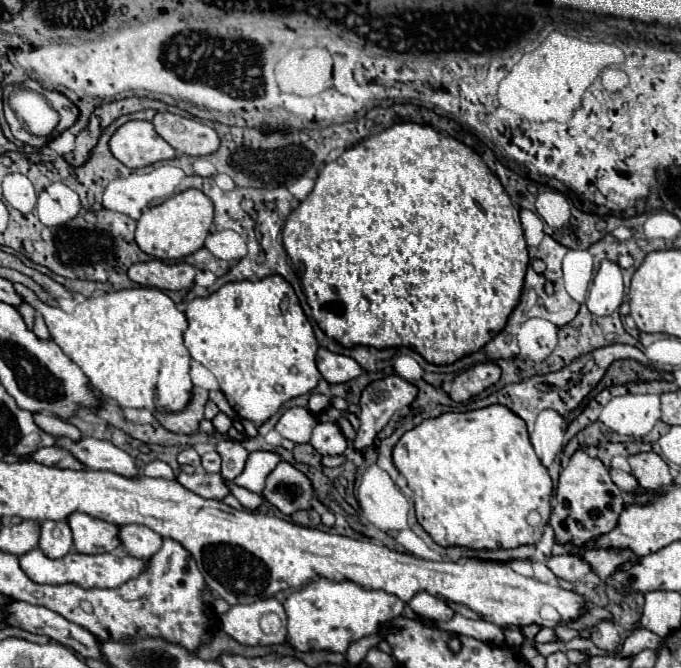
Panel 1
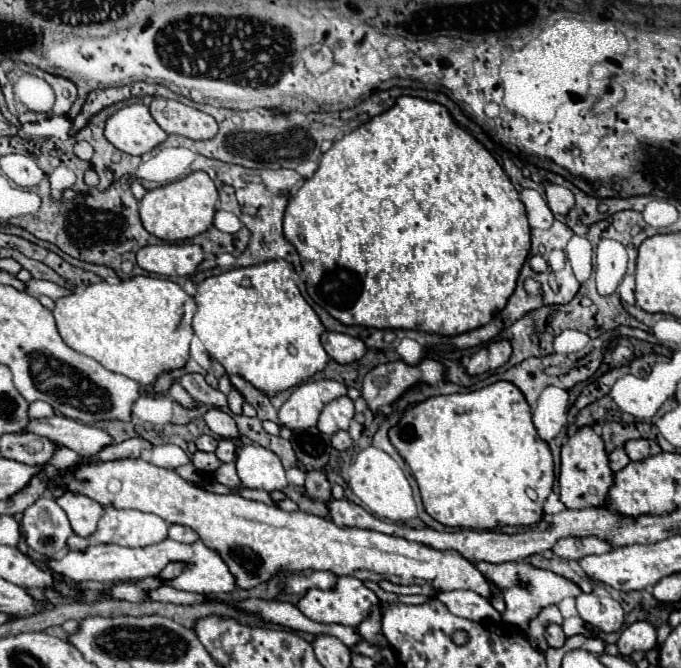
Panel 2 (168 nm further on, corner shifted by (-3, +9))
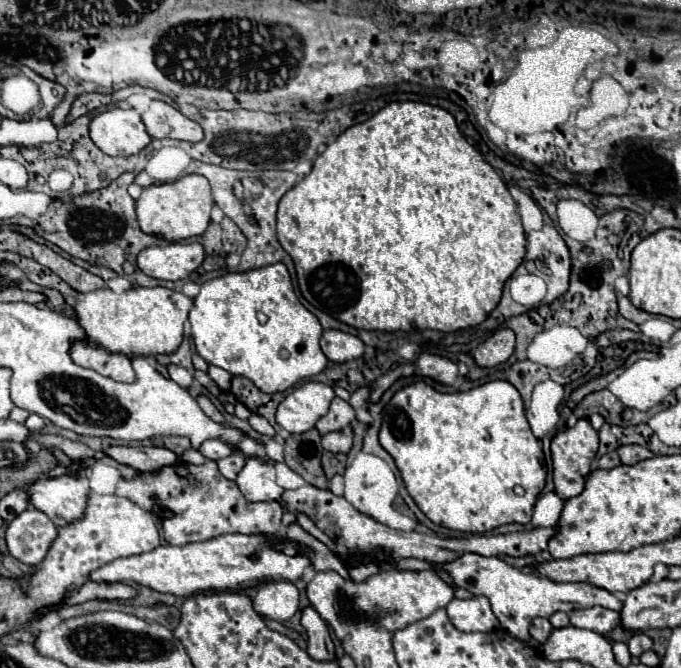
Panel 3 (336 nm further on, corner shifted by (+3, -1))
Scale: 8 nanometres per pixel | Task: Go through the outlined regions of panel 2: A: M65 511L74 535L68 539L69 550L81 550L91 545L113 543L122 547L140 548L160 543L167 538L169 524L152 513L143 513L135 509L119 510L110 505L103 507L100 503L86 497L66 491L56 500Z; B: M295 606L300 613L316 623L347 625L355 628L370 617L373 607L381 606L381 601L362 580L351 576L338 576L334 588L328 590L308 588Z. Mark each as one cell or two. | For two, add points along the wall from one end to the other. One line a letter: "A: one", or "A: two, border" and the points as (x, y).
A: two, border (105, 507), (95, 530), (91, 534), (85, 537), (74, 534)
B: one

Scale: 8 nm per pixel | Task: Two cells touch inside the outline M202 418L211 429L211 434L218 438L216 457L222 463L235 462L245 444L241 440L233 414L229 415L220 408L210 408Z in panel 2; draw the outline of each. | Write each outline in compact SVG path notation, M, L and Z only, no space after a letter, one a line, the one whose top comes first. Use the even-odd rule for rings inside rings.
M210 408L202 418L211 429L213 436L217 436L218 439L224 438L234 443L235 458L237 458L245 444L241 440L240 431L235 423L235 419L233 419L233 414L229 415L220 410L220 408Z
M219 438L215 454L222 463L230 463L231 461L235 462L234 443L232 443L230 440Z

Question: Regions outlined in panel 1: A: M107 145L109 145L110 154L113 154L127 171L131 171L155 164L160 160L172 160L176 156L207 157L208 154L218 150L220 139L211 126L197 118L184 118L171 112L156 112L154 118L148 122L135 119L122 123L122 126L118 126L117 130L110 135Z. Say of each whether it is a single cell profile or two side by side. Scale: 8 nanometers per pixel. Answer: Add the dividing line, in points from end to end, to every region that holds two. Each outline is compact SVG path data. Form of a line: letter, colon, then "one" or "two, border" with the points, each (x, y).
A: two, border (150, 121), (153, 128), (177, 155)

